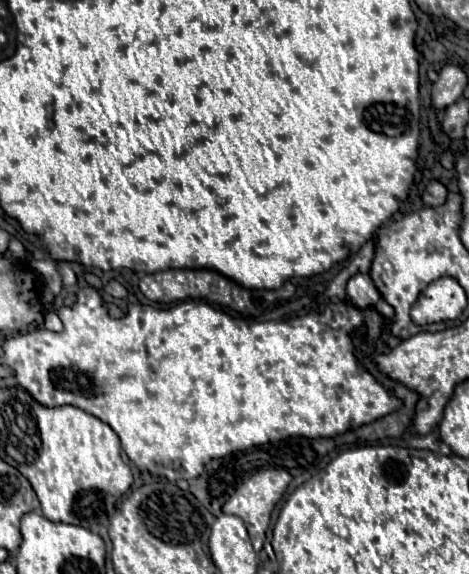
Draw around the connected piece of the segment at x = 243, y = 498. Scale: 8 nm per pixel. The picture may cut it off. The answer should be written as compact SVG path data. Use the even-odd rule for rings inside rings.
M262 468L260 472L256 472L254 476L246 478L238 484L234 494L230 496L222 508L224 513L240 516L244 520L256 552L260 552L263 548L266 538L265 534L268 529L268 524L270 524L270 514L272 514L274 506L278 504L278 500L282 498L284 490L288 488L290 480L292 480L292 476L284 468Z

